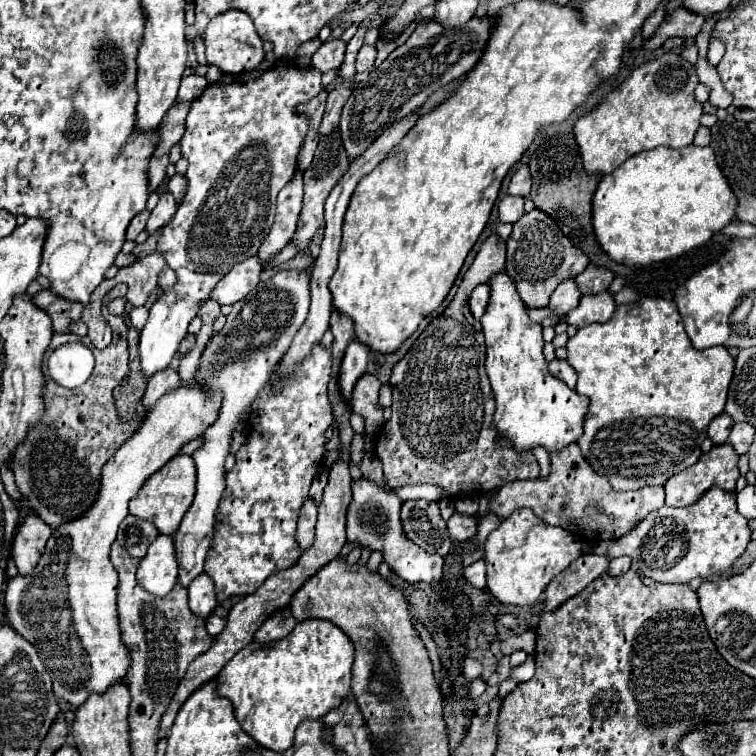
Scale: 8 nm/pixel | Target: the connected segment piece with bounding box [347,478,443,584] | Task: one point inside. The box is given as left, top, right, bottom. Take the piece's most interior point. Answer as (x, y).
(373, 521)

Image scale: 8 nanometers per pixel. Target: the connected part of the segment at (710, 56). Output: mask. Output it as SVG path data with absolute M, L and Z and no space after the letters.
M711 38L709 40L709 52L707 52L707 60L715 66L719 60L723 58L723 42L719 42L719 38Z

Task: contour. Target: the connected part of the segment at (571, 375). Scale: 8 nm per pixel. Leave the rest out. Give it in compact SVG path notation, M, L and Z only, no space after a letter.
M551 360L549 362L549 372L553 376L557 376L559 380L563 380L567 386L575 388L575 380L577 380L577 372L567 364L567 360Z

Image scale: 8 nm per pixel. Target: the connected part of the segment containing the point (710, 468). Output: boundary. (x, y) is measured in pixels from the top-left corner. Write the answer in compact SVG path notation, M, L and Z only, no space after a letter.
M729 442L725 444L719 444L719 446L713 446L707 454L703 454L699 458L699 462L695 462L691 468L685 468L683 472L675 474L673 478L667 480L665 484L665 492L667 492L667 500L665 504L667 506L689 506L693 502L697 502L705 490L709 490L711 486L719 486L723 488L725 492L733 492L735 490L735 482L739 478L739 468L737 468L737 452L729 446Z

